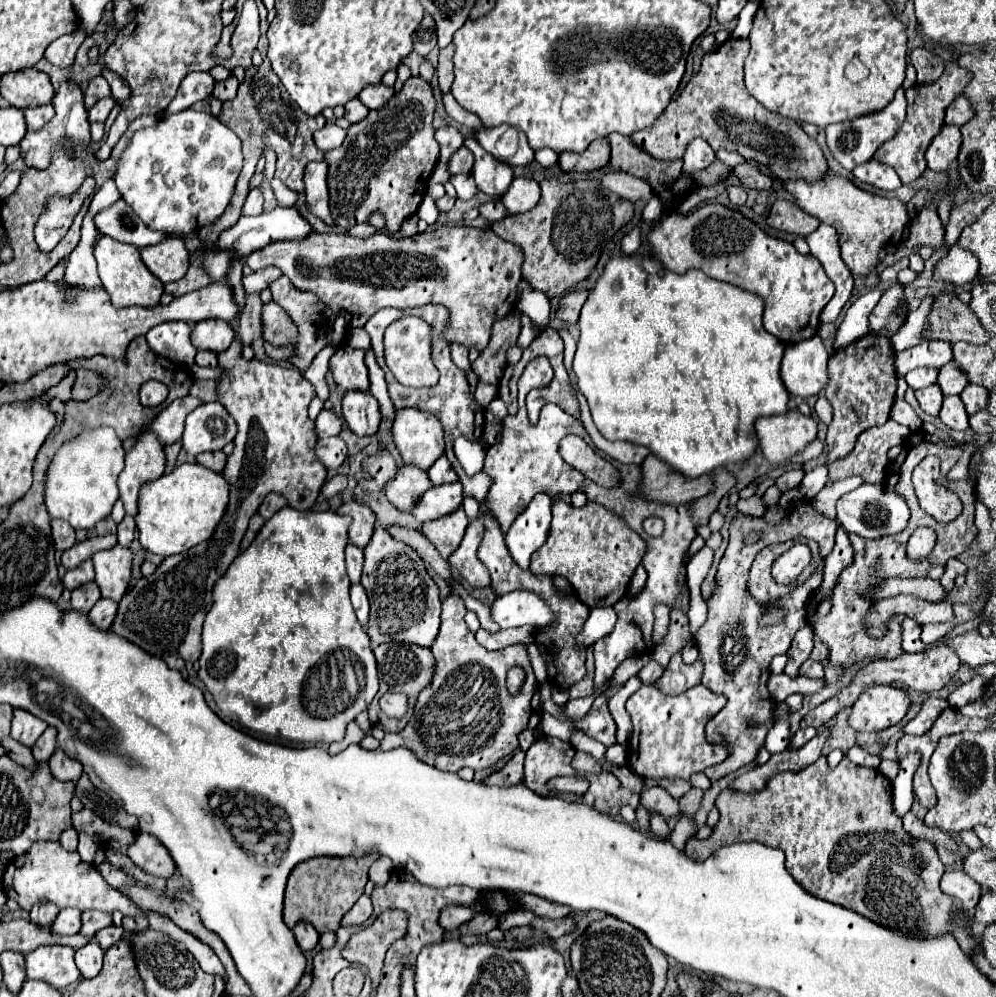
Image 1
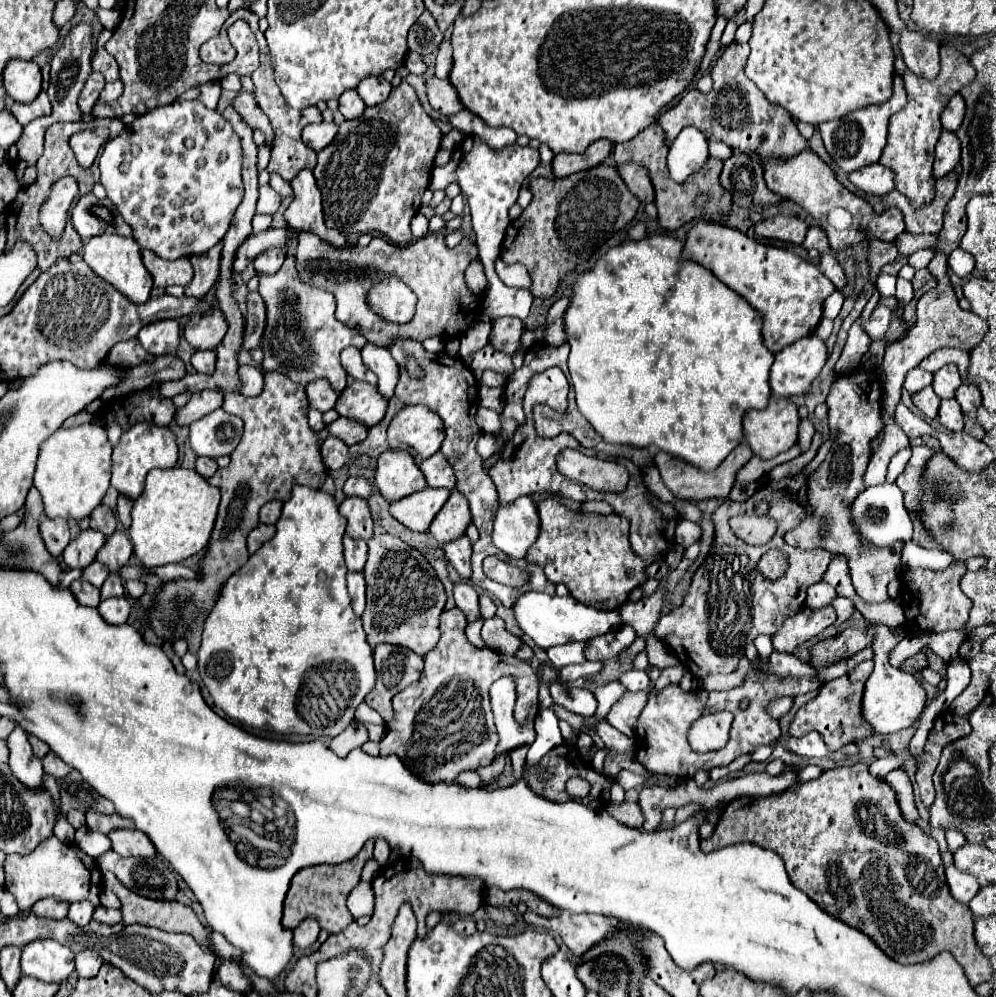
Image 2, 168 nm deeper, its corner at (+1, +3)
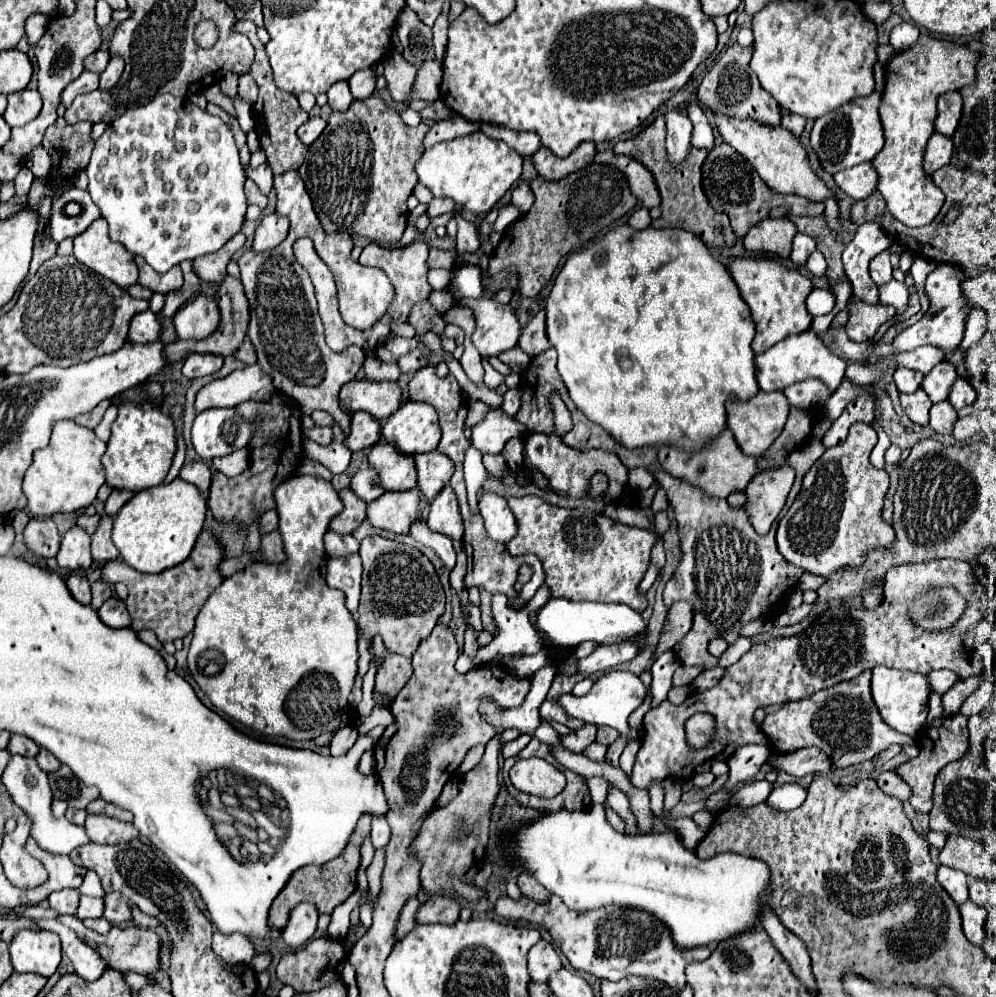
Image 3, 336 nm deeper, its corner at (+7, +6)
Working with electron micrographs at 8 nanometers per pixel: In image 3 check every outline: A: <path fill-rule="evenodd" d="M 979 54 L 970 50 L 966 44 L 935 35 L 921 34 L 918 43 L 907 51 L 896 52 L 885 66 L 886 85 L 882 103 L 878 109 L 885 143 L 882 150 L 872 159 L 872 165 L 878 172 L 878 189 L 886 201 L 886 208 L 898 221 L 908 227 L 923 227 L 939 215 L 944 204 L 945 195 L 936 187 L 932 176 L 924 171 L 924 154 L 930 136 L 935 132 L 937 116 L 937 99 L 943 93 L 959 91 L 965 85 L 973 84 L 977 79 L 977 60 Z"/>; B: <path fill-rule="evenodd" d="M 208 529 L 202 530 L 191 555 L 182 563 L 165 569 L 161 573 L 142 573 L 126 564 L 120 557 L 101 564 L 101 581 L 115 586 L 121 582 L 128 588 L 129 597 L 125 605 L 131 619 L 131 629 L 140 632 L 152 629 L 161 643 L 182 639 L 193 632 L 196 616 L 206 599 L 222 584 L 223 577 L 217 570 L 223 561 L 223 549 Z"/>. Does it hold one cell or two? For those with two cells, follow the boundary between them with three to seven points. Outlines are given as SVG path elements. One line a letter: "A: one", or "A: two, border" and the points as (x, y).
A: one
B: one

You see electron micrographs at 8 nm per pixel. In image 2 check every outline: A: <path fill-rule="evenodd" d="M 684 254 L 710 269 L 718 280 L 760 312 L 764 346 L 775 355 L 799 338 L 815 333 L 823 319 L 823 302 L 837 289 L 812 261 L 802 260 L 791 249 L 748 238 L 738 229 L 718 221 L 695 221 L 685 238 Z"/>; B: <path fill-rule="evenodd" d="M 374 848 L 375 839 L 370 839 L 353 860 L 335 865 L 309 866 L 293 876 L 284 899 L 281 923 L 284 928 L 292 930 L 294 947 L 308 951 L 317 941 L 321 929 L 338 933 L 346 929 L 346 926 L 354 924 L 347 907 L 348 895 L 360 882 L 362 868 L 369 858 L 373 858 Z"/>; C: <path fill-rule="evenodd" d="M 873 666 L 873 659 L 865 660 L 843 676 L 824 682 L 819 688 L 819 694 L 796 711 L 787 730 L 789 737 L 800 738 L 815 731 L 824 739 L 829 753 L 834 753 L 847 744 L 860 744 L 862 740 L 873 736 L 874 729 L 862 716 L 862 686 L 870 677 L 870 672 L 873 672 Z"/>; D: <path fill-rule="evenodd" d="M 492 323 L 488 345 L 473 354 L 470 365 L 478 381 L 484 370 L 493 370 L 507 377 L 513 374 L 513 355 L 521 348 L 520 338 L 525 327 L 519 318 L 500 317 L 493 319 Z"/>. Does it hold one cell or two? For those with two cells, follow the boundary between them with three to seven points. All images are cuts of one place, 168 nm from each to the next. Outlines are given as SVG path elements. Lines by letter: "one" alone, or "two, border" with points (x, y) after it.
A: one
B: two, border (321, 928), (312, 916), (307, 916), (292, 930)
C: one
D: two, border (488, 343), (500, 352), (512, 357)

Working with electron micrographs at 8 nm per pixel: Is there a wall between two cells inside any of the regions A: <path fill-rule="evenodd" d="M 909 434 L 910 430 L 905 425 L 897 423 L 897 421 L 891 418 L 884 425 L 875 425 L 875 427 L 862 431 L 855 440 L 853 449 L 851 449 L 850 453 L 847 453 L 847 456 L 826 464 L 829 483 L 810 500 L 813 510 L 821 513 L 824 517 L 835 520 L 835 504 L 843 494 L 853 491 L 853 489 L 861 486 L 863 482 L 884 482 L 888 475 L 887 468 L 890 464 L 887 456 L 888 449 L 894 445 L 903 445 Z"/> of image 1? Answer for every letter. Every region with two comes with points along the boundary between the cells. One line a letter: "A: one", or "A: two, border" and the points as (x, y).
A: two, border (829, 481), (839, 480), (852, 475), (860, 476), (863, 481)

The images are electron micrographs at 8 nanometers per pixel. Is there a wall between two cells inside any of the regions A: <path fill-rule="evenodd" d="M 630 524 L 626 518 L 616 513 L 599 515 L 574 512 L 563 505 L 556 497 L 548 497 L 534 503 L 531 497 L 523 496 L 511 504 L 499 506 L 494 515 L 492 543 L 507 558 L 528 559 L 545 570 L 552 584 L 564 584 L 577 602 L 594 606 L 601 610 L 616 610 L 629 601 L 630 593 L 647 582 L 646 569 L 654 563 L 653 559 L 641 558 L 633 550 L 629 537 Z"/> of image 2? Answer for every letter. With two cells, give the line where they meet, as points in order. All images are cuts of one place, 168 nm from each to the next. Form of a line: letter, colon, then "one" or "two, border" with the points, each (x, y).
A: two, border (536, 503), (539, 530), (536, 539), (528, 547), (525, 557)

